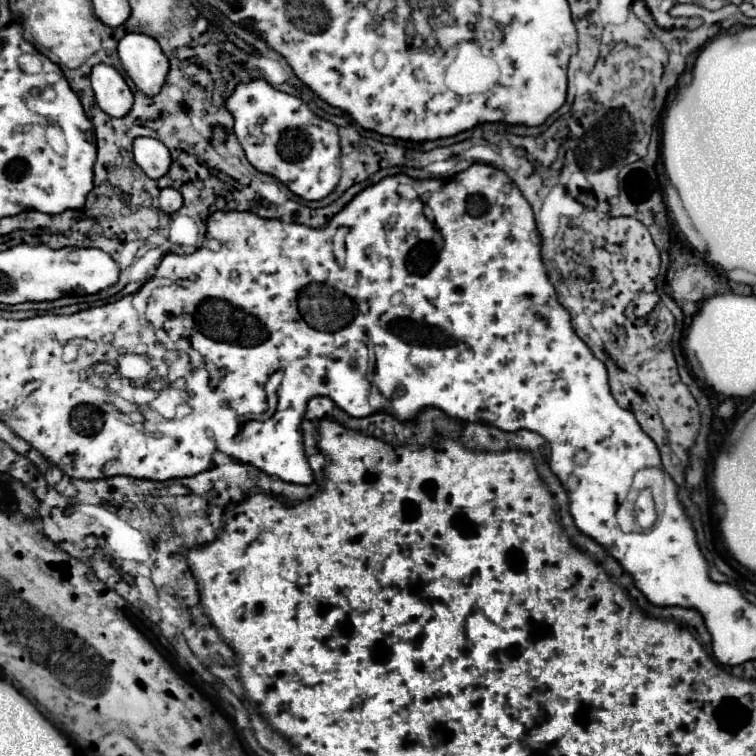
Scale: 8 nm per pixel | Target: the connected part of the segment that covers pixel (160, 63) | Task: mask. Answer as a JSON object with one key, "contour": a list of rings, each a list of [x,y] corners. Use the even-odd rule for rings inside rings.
{"contour":[[[126,33],[118,43],[118,55],[124,71],[144,95],[154,97],[160,93],[170,61],[156,39],[142,33]]]}

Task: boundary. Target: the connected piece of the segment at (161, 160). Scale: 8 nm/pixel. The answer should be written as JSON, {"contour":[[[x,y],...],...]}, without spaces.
{"contour":[[[138,137],[134,141],[134,161],[150,179],[160,179],[170,171],[172,157],[170,151],[152,137]]]}

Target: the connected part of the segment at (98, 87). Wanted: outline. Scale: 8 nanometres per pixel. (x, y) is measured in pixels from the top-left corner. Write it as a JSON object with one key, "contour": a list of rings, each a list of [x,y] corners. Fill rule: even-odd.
{"contour":[[[96,65],[90,73],[98,107],[110,117],[124,117],[132,109],[134,95],[124,77],[110,65]]]}

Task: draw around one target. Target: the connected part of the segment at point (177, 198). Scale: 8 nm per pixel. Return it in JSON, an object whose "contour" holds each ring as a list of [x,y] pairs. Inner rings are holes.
{"contour":[[[162,189],[162,193],[160,193],[160,209],[164,211],[164,213],[176,213],[180,207],[182,207],[182,203],[184,203],[184,199],[182,199],[182,195],[176,191],[176,189]]]}

